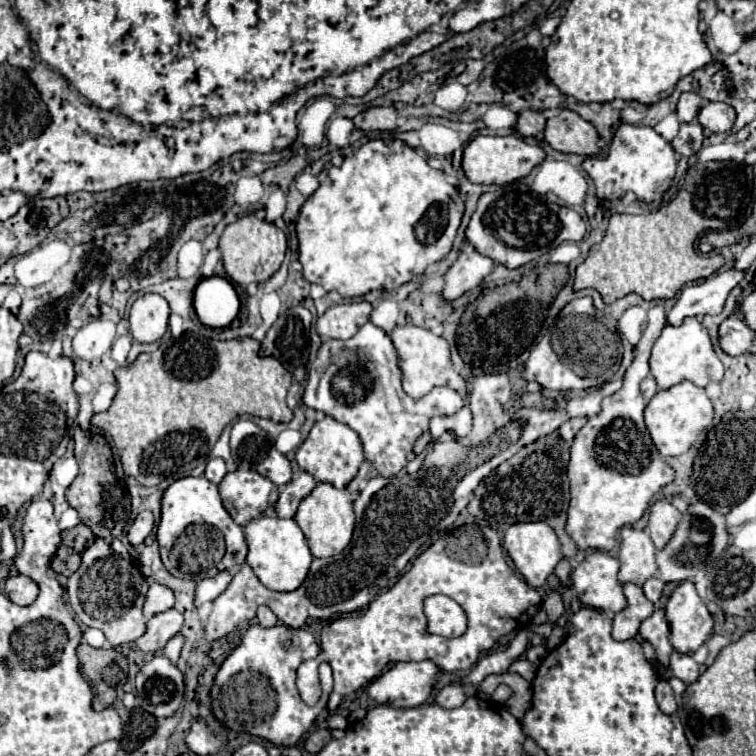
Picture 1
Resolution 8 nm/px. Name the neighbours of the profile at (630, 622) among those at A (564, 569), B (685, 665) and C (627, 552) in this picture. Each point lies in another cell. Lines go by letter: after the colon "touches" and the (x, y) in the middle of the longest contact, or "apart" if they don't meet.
A: apart
B: apart
C: touches (635, 583)

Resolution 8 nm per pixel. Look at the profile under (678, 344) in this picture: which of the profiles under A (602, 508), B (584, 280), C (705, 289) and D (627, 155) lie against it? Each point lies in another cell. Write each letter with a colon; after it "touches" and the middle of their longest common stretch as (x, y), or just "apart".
A: touches (651, 348)
B: apart
C: touches (682, 319)
D: apart

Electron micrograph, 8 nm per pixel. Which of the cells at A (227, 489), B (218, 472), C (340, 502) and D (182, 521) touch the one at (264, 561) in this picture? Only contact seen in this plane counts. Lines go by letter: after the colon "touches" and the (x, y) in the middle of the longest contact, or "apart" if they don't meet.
A: touches (256, 517)
B: apart
C: touches (304, 536)
D: touches (246, 546)

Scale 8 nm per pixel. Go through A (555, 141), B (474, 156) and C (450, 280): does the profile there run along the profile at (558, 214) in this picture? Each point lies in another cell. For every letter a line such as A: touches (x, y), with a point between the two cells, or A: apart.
A: apart
B: touches (508, 183)
C: touches (481, 253)

